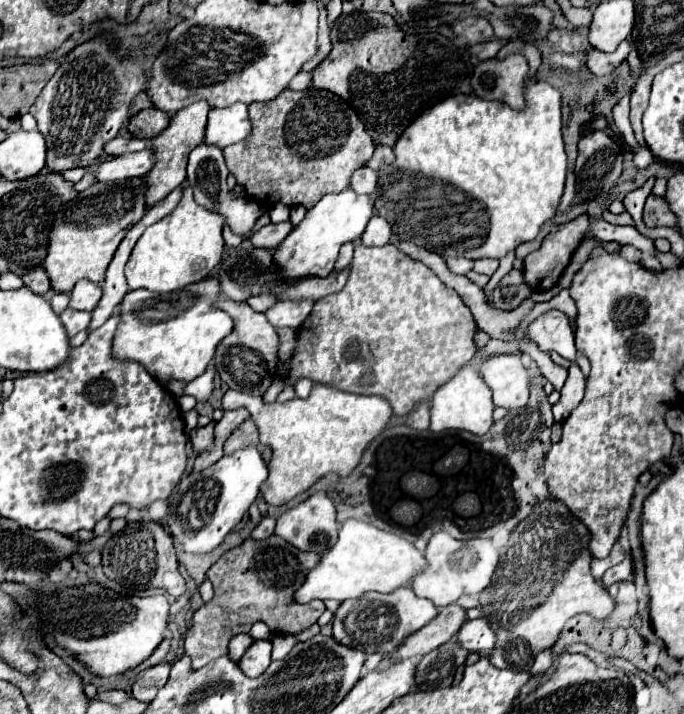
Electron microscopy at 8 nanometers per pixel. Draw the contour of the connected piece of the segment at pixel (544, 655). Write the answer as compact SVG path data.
M547 649L547 651L541 651L541 653L535 657L533 667L529 669L531 677L539 677L539 675L543 675L543 673L551 667L551 663L553 663L553 659L551 659L551 651L549 651L549 649Z

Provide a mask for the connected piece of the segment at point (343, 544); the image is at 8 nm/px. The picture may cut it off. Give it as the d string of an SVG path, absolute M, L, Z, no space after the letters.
M349 519L341 525L339 541L327 553L321 555L319 565L307 573L303 585L295 591L295 601L309 603L313 599L357 599L367 591L391 593L397 587L409 587L417 573L425 569L423 553L407 539L377 529L367 521Z

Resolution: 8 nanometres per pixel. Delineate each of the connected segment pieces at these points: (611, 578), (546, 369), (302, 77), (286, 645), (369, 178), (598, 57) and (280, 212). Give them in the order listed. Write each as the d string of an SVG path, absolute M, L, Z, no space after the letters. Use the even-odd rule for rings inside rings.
M623 559L619 565L611 567L611 569L603 575L601 583L603 583L605 587L609 587L609 585L613 585L613 583L627 581L627 579L631 577L631 573L633 573L633 561L631 561L631 559Z
M521 339L519 349L521 349L523 353L531 355L531 359L537 363L539 371L543 373L543 377L545 377L547 381L551 381L557 391L561 391L561 387L563 387L563 383L565 383L565 379L567 379L567 369L555 365L547 353L543 353L543 351L539 351L535 345L527 343L527 339Z
M299 73L299 75L293 77L293 81L291 81L291 85L287 89L291 89L291 91L303 91L309 85L311 85L311 73Z
M275 635L273 637L273 659L283 659L295 645L293 635Z
M359 167L353 175L351 175L351 183L349 187L359 193L359 195L369 195L377 189L377 173L369 167Z
M623 41L613 53L603 53L603 51L597 51L597 49L591 49L585 57L585 65L587 69L591 69L593 75L607 75L611 73L621 61L627 59L627 53L631 49L631 43L629 41Z
M279 203L279 205L275 205L275 207L271 207L269 209L269 215L271 215L271 221L273 223L281 223L281 221L287 221L289 219L289 207L285 207L283 203Z

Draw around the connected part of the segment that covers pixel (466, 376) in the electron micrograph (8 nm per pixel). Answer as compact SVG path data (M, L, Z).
M473 365L463 367L451 381L441 385L431 399L431 431L445 431L445 429L463 429L475 435L485 435L493 425L493 401L491 389L487 389L485 381L477 373Z

